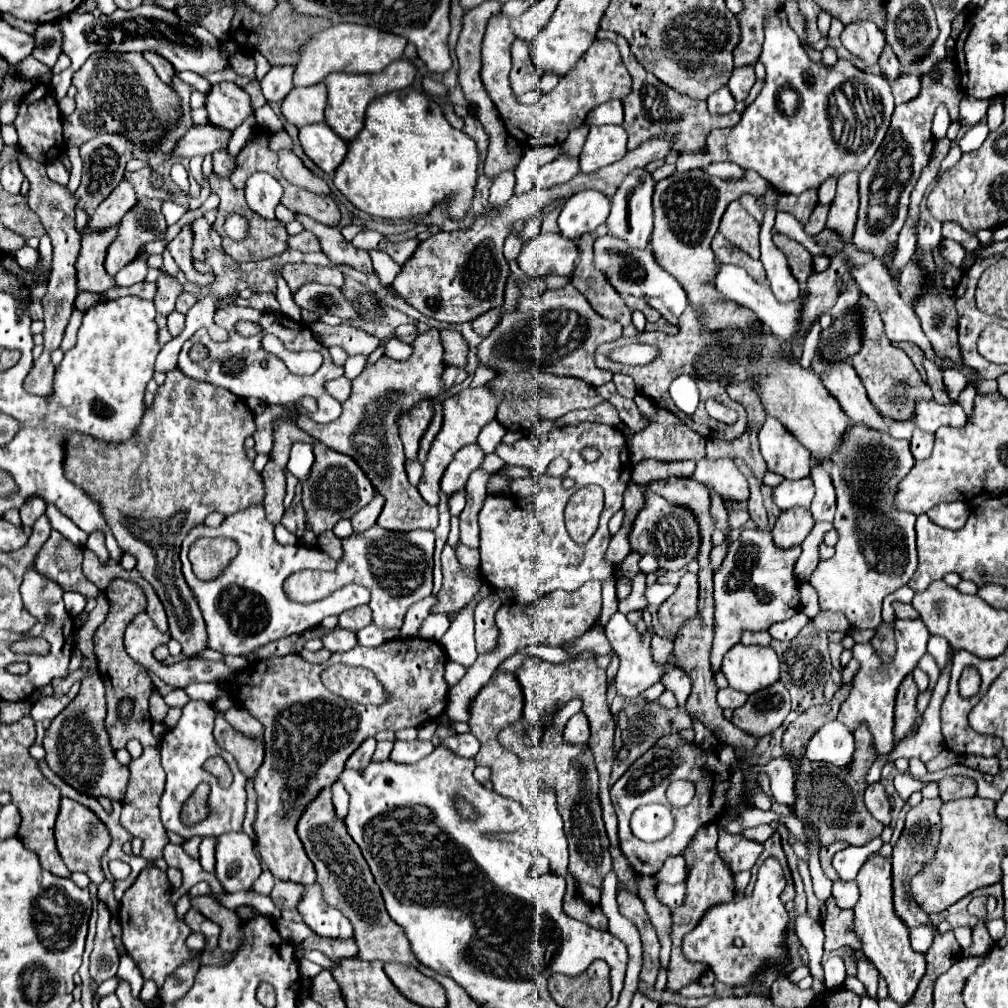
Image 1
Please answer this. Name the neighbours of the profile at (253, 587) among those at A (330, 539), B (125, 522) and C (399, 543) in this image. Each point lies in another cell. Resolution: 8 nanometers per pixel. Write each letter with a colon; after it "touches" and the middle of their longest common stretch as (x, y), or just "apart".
A: touches (328, 553)
B: touches (190, 588)
C: touches (329, 593)

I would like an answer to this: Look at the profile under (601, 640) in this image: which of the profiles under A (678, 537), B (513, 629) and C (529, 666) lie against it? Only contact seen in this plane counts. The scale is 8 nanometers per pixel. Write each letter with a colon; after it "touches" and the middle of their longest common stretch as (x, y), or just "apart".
A: apart
B: touches (578, 637)
C: touches (587, 649)

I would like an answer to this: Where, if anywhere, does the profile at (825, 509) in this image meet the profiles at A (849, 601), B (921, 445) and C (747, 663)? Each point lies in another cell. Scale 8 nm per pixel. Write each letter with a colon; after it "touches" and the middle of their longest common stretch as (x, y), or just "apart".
A: touches (834, 491)
B: apart
C: apart

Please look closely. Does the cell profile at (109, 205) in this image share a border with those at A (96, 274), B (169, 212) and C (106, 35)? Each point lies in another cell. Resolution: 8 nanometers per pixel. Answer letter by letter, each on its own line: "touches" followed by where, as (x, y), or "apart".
A: touches (102, 230)
B: apart
C: apart

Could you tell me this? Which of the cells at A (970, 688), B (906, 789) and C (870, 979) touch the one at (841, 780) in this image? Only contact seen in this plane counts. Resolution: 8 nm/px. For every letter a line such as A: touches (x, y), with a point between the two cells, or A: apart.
A: apart
B: apart
C: apart

